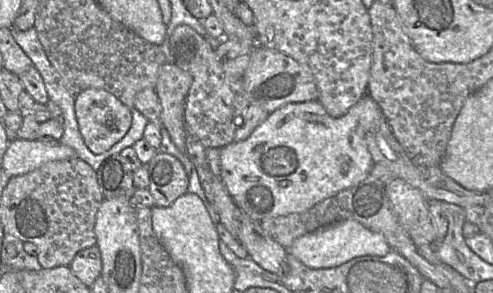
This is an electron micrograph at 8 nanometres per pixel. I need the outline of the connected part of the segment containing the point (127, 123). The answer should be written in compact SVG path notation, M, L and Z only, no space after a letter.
M89 88L82 91L76 97L74 109L84 143L94 154L109 150L126 135L131 126L131 110L103 89Z

